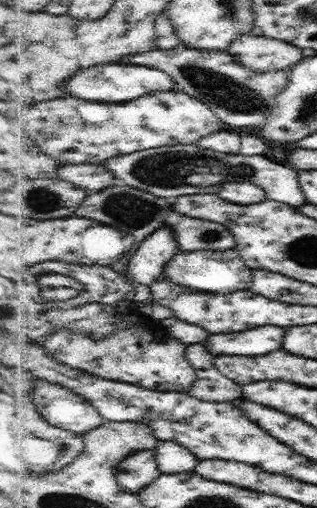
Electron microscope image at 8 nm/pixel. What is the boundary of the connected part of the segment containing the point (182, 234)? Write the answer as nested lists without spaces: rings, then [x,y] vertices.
[[[183,216],[178,225],[175,225],[175,231],[179,234],[179,243],[182,251],[200,251],[215,250],[225,251],[238,247],[238,240],[225,224],[212,220]]]

